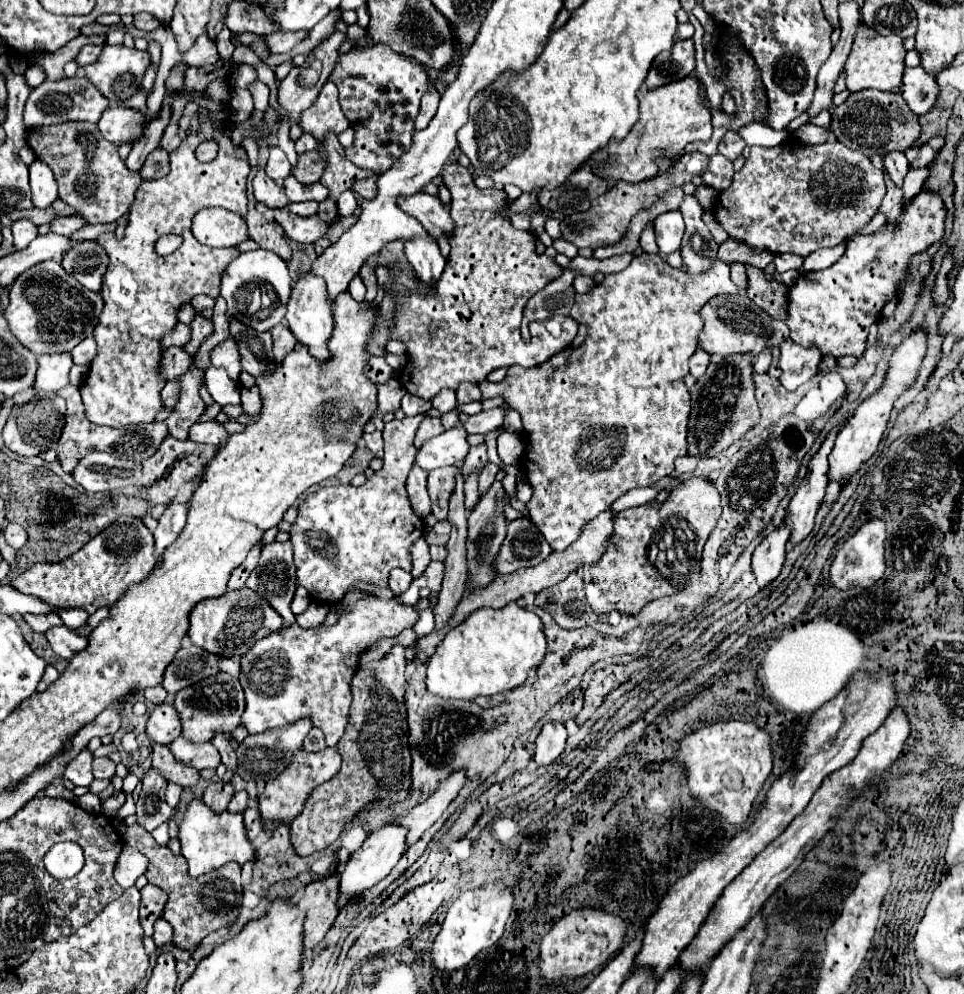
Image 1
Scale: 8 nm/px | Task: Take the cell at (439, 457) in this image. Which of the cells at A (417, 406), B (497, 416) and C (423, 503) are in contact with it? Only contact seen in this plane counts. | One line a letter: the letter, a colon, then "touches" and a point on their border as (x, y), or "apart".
A: apart
B: touches (463, 428)
C: touches (420, 467)

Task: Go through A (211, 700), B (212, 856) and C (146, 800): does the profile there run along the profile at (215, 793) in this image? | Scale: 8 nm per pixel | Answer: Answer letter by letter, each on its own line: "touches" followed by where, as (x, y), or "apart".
A: apart
B: touches (211, 808)
C: apart

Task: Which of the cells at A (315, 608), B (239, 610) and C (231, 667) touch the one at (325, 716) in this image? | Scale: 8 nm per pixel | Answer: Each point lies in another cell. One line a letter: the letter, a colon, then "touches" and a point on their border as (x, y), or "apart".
A: touches (307, 628)
B: touches (262, 638)
C: touches (240, 667)

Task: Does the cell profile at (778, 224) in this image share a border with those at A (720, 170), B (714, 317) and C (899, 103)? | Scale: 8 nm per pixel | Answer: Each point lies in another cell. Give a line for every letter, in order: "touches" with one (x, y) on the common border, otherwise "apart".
A: touches (730, 183)
B: apart
C: touches (850, 148)

